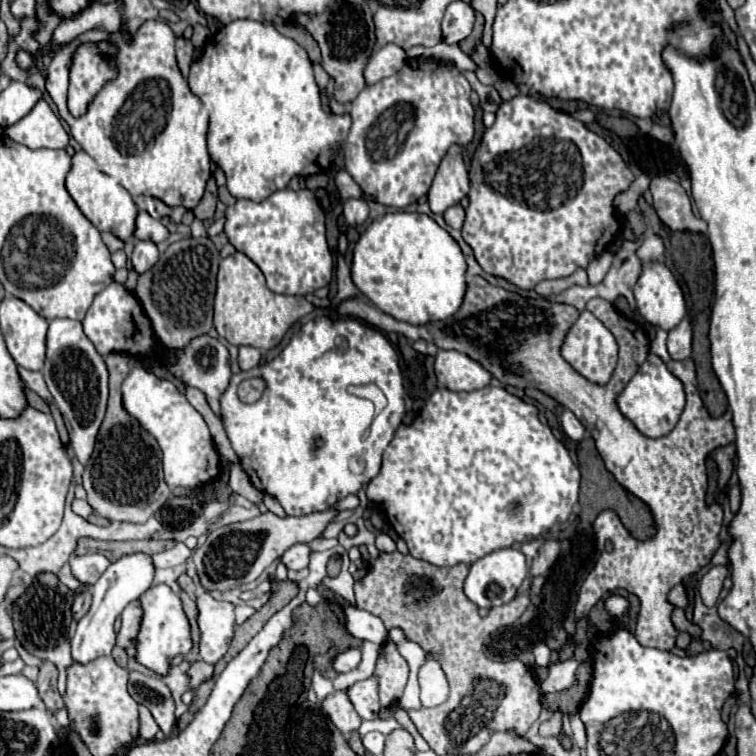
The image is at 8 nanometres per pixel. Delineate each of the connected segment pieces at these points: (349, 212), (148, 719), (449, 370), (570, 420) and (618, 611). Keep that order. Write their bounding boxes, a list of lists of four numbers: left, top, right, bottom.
[[345,199,369,227],[139,705,157,741],[435,349,491,391],[561,410,585,441],[605,595,629,619]]

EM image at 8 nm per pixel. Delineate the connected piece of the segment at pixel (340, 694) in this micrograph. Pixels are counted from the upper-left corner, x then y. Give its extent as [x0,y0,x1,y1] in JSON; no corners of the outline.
[323,689,361,733]

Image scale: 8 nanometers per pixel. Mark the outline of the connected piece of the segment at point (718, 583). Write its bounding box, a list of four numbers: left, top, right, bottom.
[699,565,727,607]

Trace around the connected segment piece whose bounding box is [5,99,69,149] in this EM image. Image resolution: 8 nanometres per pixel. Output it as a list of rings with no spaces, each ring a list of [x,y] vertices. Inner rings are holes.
[[[43,99],[37,101],[37,105],[19,123],[7,127],[5,133],[13,141],[31,149],[65,149],[69,145],[69,133]]]

